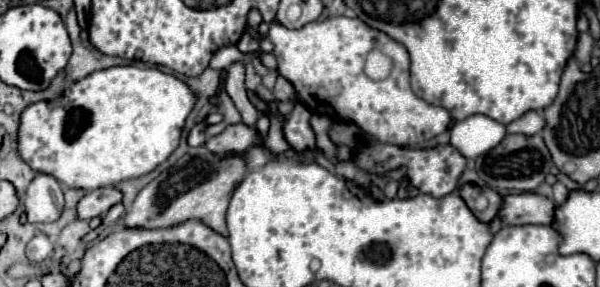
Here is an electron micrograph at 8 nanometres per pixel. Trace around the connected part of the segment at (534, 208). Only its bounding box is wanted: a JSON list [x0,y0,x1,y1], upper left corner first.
[498,192,556,226]

